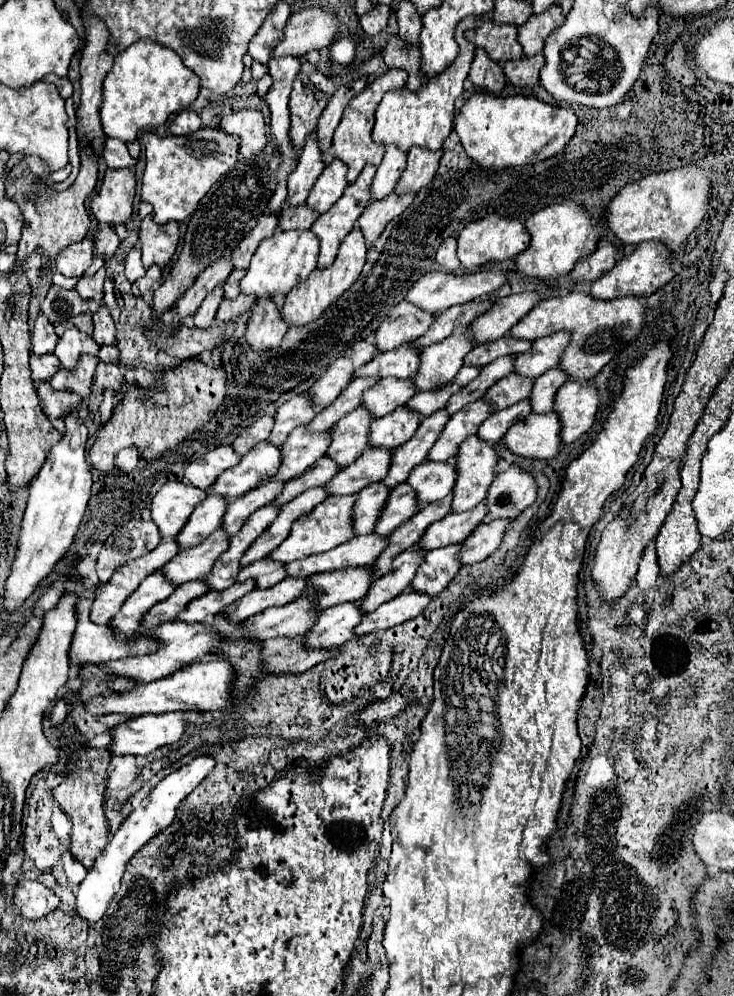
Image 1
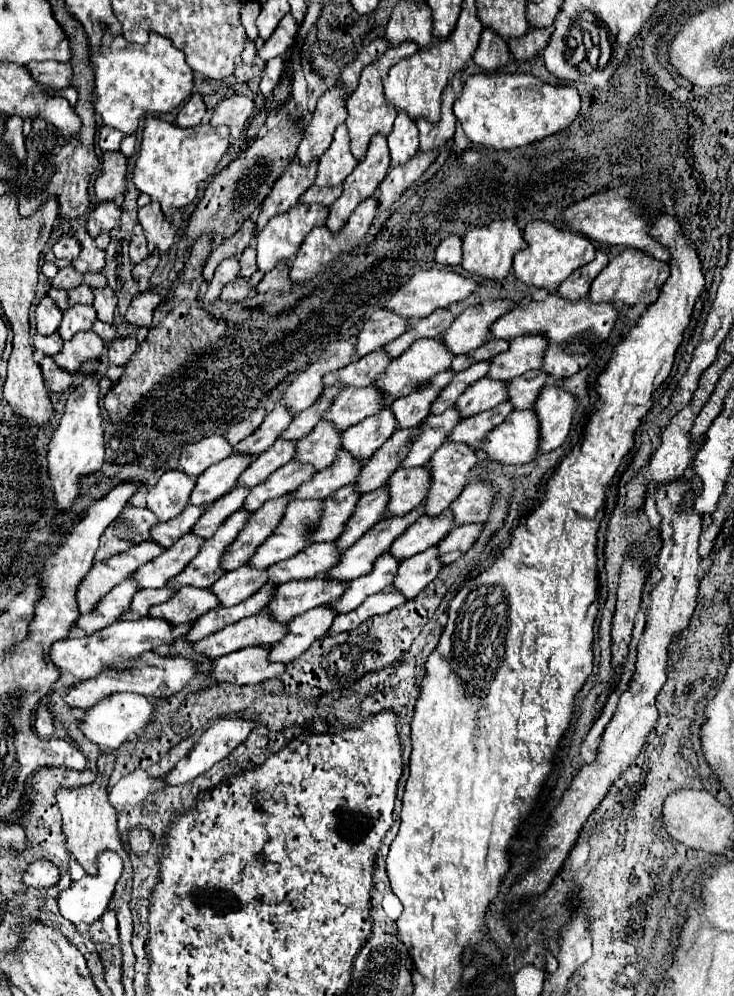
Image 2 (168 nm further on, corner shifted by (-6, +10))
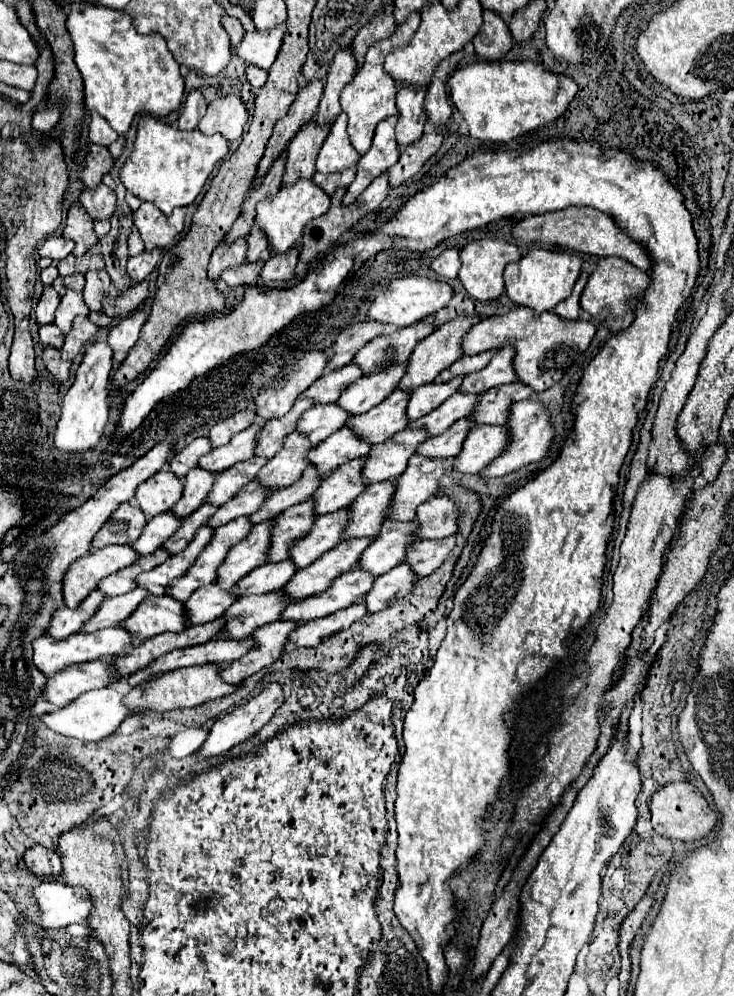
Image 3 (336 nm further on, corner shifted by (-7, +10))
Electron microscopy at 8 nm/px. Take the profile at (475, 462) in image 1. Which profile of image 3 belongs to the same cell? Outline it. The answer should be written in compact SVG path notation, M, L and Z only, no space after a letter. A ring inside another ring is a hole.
M413 455L401 477L395 481L395 493L387 519L415 521L417 507L433 497L439 489L439 479L445 473L445 459L429 459Z

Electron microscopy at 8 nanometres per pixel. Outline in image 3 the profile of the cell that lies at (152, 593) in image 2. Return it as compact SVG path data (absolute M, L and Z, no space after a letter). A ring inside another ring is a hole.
M137 587L125 595L117 595L117 597L109 597L101 603L101 609L97 609L93 621L87 621L83 627L81 627L81 633L91 633L91 631L97 631L97 629L105 629L105 627L115 627L119 625L123 619L127 619L135 609L137 605L149 597L149 591Z

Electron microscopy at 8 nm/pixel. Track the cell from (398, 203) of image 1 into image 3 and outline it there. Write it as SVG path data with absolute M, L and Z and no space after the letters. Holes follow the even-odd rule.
M433 131L433 133L425 133L423 137L413 141L413 145L407 145L403 149L399 161L387 171L391 187L397 187L403 181L407 181L409 177L413 177L425 165L425 161L439 151L441 143L443 143L443 135Z

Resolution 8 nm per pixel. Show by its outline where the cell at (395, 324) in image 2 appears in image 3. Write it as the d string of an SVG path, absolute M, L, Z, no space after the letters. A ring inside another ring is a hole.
M363 321L363 323L357 323L353 327L347 327L345 331L341 331L337 337L335 337L335 343L331 345L331 359L329 359L329 365L327 369L341 369L343 365L351 363L351 359L355 357L355 353L367 345L373 337L381 335L385 329L385 325L377 323L377 321Z

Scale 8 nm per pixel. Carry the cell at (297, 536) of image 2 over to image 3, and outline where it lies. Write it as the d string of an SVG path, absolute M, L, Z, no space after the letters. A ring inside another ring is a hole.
M271 521L253 525L249 535L229 549L225 561L217 569L215 583L219 583L223 589L231 589L249 571L253 571L259 565L265 565L269 541L271 541Z

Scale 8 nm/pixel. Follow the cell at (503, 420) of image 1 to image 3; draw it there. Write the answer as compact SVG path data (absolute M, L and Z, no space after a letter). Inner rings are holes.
M459 419L445 433L441 433L441 435L437 435L433 439L423 441L417 447L415 453L431 457L431 459L451 459L451 457L455 457L461 451L465 435L467 435L467 431L471 427L473 425L469 423L469 419Z

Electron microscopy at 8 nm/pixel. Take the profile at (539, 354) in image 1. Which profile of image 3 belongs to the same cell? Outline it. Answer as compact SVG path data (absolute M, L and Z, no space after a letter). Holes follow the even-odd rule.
M513 347L499 349L487 367L483 367L481 371L471 373L463 379L459 391L483 393L491 387L499 387L499 385L507 385L507 383L517 381L515 373L513 373L513 353L515 353Z

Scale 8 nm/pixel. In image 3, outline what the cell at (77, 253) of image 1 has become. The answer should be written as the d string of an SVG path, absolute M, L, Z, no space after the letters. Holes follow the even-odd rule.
M49 237L49 239L45 239L45 243L39 247L39 255L41 255L41 257L49 257L49 259L53 259L53 261L65 259L71 251L73 251L73 241L63 239L63 237Z

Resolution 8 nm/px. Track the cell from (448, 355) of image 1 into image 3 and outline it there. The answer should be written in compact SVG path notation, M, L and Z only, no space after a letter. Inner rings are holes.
M403 363L391 369L385 369L381 373L375 373L371 377L361 377L353 385L349 385L345 393L341 393L341 397L337 399L337 405L341 405L341 409L345 409L351 415L367 413L369 409L379 405L383 399L387 399L395 391L397 383L401 381L405 373L405 367L407 365Z

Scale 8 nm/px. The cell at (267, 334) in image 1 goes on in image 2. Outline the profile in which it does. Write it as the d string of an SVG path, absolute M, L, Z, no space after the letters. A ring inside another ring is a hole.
M278 263L270 273L264 275L260 285L256 287L258 295L264 295L268 291L290 291L290 289L292 289L292 281L288 279L288 265L286 263Z

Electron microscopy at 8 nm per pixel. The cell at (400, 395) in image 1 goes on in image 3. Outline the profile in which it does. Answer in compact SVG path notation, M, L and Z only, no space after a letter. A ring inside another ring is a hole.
M335 403L313 405L309 411L301 415L301 421L297 421L295 431L309 437L311 445L317 445L325 441L329 435L333 435L337 429L341 429L349 417L351 415Z

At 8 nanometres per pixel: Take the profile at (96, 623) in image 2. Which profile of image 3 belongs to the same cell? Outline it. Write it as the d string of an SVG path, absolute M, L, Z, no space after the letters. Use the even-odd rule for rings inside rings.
M97 591L89 593L89 597L85 597L85 601L77 607L77 609L59 609L57 613L53 613L53 623L49 623L47 635L53 639L65 639L73 633L79 633L81 625L91 619L99 607L99 603L105 597Z

